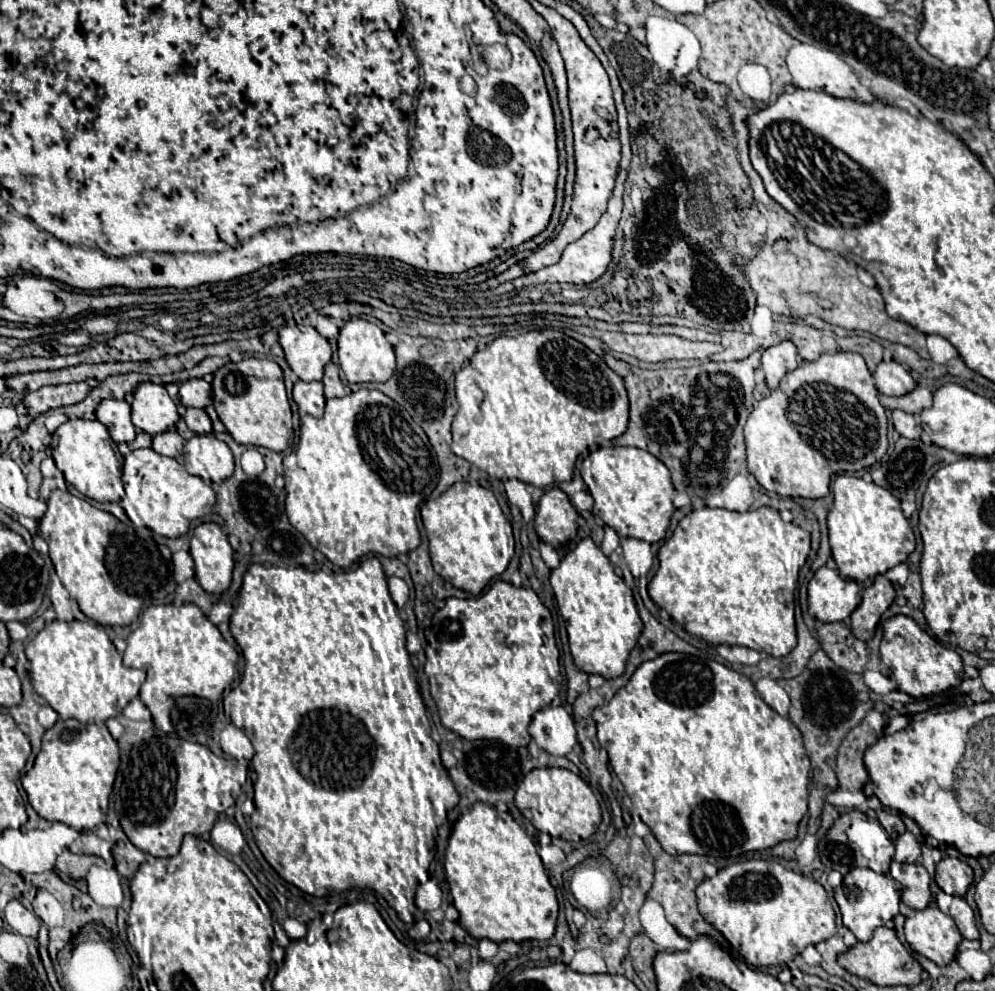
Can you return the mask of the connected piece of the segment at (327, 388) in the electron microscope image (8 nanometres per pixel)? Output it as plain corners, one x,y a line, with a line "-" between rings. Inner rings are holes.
328,363
324,367
324,397
332,399
332,397
344,397
346,395
346,387
342,385
340,377
338,377
338,367
334,363

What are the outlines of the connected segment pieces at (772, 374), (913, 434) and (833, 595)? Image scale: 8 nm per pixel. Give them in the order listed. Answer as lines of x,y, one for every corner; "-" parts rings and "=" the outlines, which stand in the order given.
782,341
780,345
768,347
762,351
762,371
766,375
766,385
774,391
784,375
794,371
800,365
796,345
=
894,411
892,423
894,423
896,431
906,439
920,439
920,435
922,435
922,427
920,427
918,419
914,415
904,413
904,411
=
820,567
808,583
808,611
822,623
844,621
860,605
862,591
854,581
840,577
836,569

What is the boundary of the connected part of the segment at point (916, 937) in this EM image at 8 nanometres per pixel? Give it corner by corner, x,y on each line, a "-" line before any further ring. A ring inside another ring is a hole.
926,907
924,911
916,911
912,917
906,917
904,931
908,945
938,967
946,967
956,959
962,935
954,919
944,915
940,909

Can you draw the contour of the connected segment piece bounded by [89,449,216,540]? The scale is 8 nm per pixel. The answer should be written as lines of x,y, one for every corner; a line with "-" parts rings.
136,449
122,463
122,487
124,497
118,501
98,501
89,499
89,503
103,511
112,513
119,521
132,525
138,537
147,540
147,536
158,534
168,538
182,537
188,533
190,523
212,511
216,503
216,493
200,477
190,475
182,463
172,457
164,457
152,449

